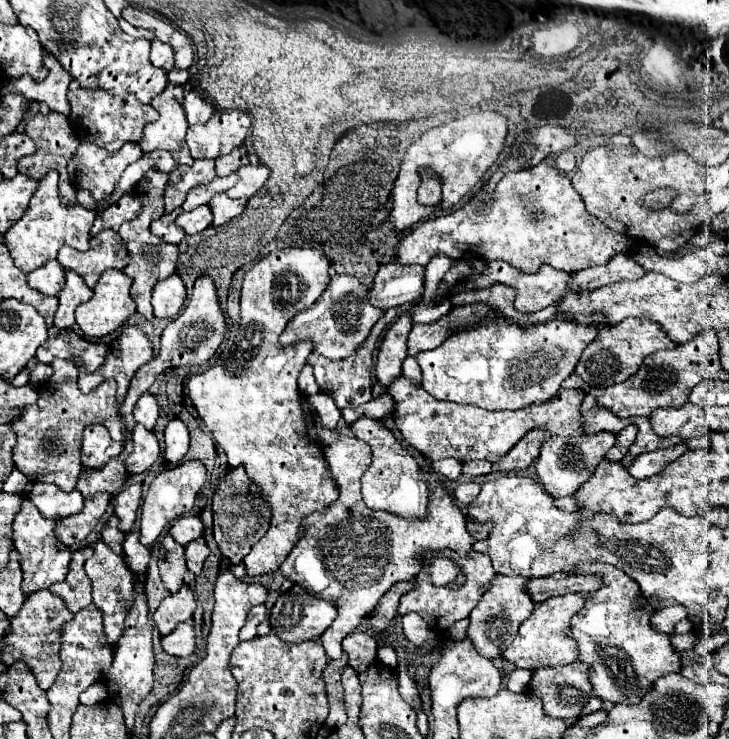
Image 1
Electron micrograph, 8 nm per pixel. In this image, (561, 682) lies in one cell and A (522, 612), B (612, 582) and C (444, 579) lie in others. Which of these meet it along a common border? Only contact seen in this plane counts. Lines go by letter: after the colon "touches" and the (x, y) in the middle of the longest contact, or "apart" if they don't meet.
A: apart
B: touches (588, 675)
C: apart

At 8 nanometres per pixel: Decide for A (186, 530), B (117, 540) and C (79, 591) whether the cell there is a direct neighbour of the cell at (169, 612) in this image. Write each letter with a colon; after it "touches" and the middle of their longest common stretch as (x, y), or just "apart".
A: apart
B: apart
C: apart

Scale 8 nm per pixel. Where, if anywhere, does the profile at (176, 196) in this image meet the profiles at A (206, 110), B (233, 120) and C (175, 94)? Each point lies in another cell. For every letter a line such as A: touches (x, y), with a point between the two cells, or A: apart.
A: apart
B: touches (205, 158)
C: touches (186, 164)

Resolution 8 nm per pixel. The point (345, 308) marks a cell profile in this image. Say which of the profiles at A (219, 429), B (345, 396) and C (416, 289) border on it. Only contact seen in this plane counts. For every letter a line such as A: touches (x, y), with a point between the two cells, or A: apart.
A: touches (296, 341)
B: touches (353, 352)
C: touches (372, 303)

